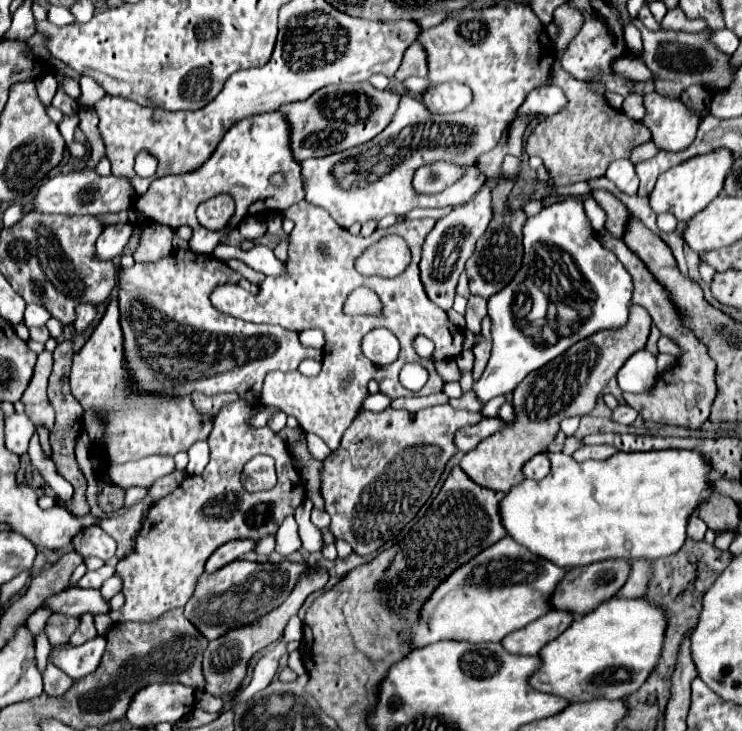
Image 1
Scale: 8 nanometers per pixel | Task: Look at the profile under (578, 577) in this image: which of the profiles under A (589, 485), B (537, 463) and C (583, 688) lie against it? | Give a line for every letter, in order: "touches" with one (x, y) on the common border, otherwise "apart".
A: touches (602, 560)
B: apart
C: touches (593, 608)

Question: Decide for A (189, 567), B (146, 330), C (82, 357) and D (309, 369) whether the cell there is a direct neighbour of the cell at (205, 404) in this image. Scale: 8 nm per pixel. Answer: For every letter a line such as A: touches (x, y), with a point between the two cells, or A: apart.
A: touches (224, 405)
B: touches (216, 393)
C: touches (197, 409)
D: apart

